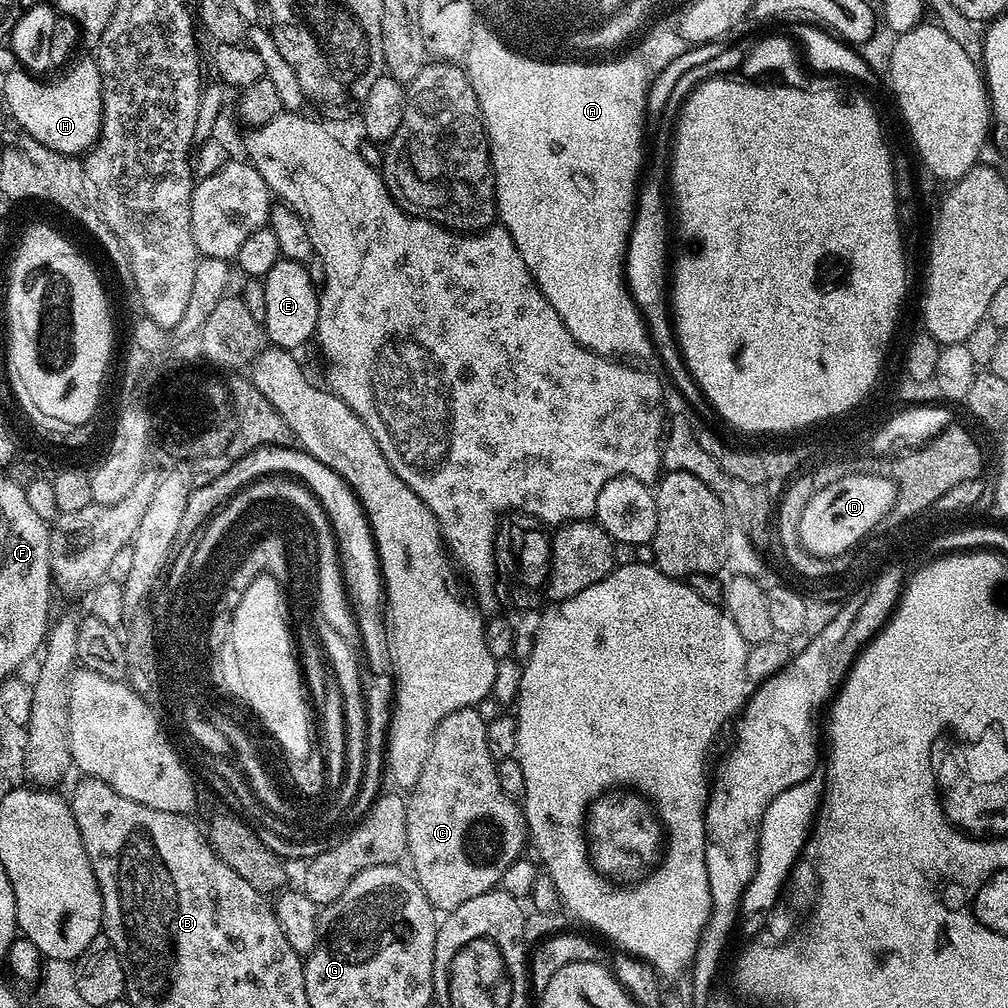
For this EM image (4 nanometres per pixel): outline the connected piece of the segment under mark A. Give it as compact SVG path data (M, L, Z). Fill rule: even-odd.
M475 27L470 34L470 46L468 47L468 55L466 57L466 71L474 94L478 94L478 106L482 110L482 118L484 119L484 129L488 131L488 151L492 153L492 173L494 174L494 182L496 183L496 211L498 213L499 223L508 231L510 238L514 238L514 246L518 250L518 254L522 254L522 262L526 262L526 266L530 270L530 274L535 278L536 284L542 290L542 294L546 294L546 298L550 302L550 306L554 306L554 310L558 310L558 318L562 318L562 322L566 326L566 330L570 330L570 334L584 348L590 349L591 352L597 352L599 356L607 356L609 358L631 358L636 362L644 362L649 355L653 355L652 338L648 335L648 327L644 325L644 318L641 316L636 304L632 301L632 295L628 293L628 286L624 279L624 254L628 250L628 235L632 229L632 215L636 212L636 189L638 181L641 179L640 163L644 160L644 136L645 129L645 108L647 106L648 91L642 87L642 73L640 72L640 64L632 64L629 68L619 68L610 70L582 70L580 73L574 70L558 70L548 73L535 66L535 64L527 64L526 62L516 62L514 57L506 54L505 50L500 48L497 39L493 35L489 35L489 30L482 27Z

